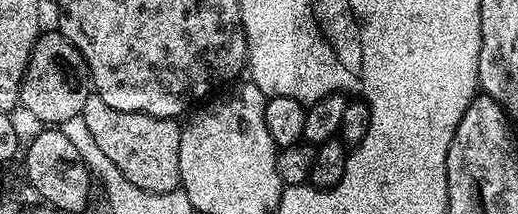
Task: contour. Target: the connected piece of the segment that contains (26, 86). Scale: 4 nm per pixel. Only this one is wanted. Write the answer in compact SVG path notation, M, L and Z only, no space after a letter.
M59 30L41 31L32 47L24 81L20 84L19 107L25 108L34 119L41 120L41 125L61 126L68 119L80 115L88 95L88 67L80 51Z

